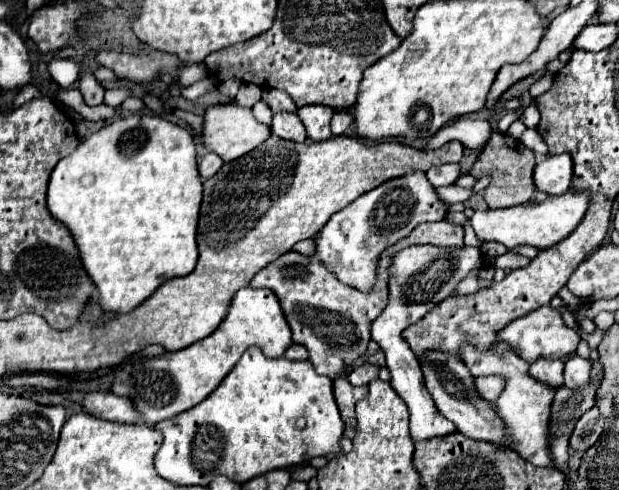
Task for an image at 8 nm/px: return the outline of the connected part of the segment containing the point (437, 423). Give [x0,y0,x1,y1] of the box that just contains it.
[371,245,481,443]

